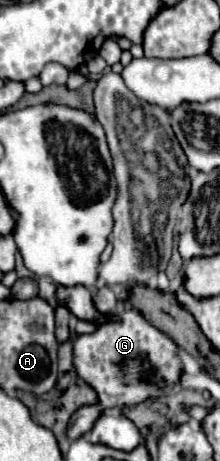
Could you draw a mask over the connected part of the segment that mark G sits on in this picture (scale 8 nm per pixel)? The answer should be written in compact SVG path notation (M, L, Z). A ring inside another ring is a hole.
M133 306L109 314L107 322L99 324L95 332L79 334L73 346L73 366L77 376L97 392L97 402L81 406L71 416L67 428L71 440L89 432L95 418L99 418L107 408L125 408L145 400L157 400L167 392L167 388L175 388L181 378L177 346L165 342L165 334L149 324Z

